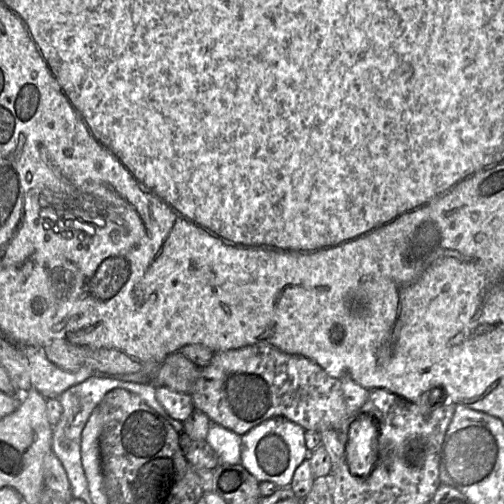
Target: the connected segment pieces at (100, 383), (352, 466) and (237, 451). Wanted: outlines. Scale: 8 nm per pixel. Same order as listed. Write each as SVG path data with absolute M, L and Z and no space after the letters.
M94 373L94 375L85 381L66 389L57 398L62 406L62 414L58 423L54 426L52 452L60 460L67 473L71 484L73 498L80 498L83 501L92 501L84 474L80 453L81 432L92 411L100 403L107 392L111 391L112 389L120 388L138 395L147 405L168 420L169 415L156 399L155 387L156 385L154 384L129 382L113 376Z
M369 415L354 419L348 428L345 461L351 474L369 476L378 460L377 422Z
M217 424L209 428L206 442L219 457L221 465L241 465L242 436Z

